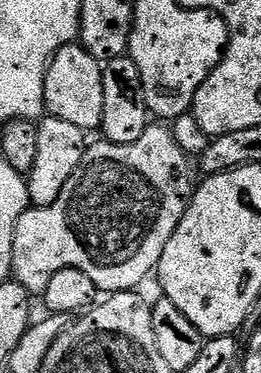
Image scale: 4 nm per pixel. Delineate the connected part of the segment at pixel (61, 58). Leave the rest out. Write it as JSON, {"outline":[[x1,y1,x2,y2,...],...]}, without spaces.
{"outline":[[74,42,63,46,53,56,49,69,45,75,45,110,46,113,63,122,71,122,71,126,79,126,87,134,96,133,103,122,103,74,101,73,102,61,91,58,87,50,80,43]]}

